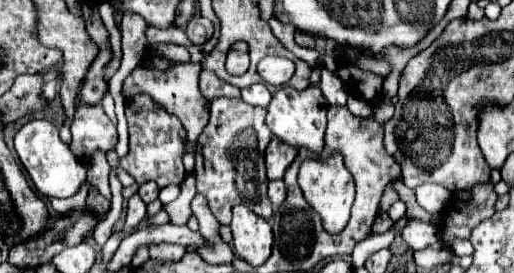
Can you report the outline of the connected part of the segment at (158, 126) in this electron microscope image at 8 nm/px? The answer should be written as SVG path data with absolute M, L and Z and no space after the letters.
M137 95L126 105L125 116L129 122L129 138L139 138L141 140L129 140L129 154L119 162L123 170L127 170L137 184L145 184L149 180L157 182L159 188L165 188L169 184L181 184L185 178L185 168L181 162L183 156L183 142L181 134L185 134L181 122L167 114L161 106L155 106L151 98L147 95Z

